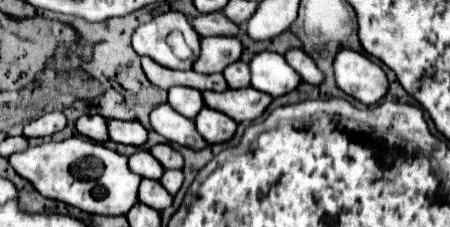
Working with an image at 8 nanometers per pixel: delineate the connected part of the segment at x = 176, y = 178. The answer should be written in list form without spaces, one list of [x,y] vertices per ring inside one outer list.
[[[165,170],[159,182],[163,184],[165,190],[175,194],[181,188],[181,184],[183,184],[183,172],[181,170]]]

